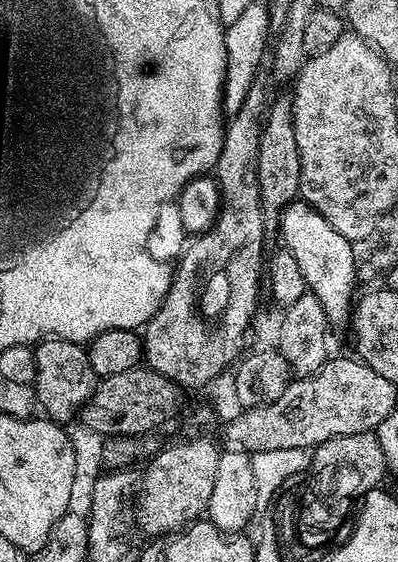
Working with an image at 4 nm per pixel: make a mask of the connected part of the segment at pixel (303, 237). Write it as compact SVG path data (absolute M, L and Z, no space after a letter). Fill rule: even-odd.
M301 198L282 211L281 232L286 239L283 240L285 248L300 265L300 274L304 274L307 289L316 294L316 298L320 298L320 306L324 306L327 317L342 316L345 312L347 315L355 299L354 284L358 280L358 264L354 260L355 245L344 238L344 234L332 230L325 218Z

